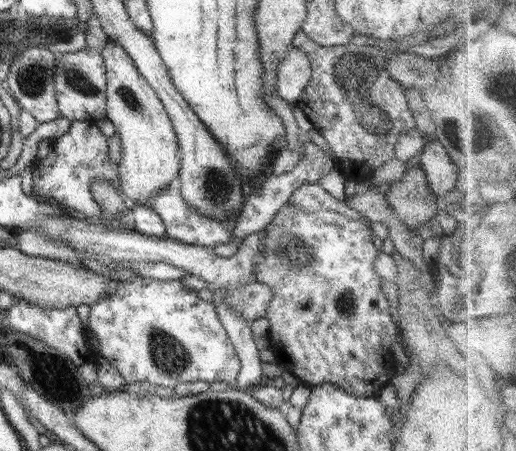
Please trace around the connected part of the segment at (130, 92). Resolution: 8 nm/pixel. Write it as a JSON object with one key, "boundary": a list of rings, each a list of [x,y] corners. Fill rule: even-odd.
{"boundary":[[[108,38],[100,55],[104,57],[106,67],[106,119],[113,122],[115,134],[121,140],[122,156],[117,168],[122,193],[128,198],[124,201],[129,208],[136,204],[144,206],[156,192],[169,188],[170,182],[179,176],[181,160],[177,134],[162,101],[126,50]]]}

